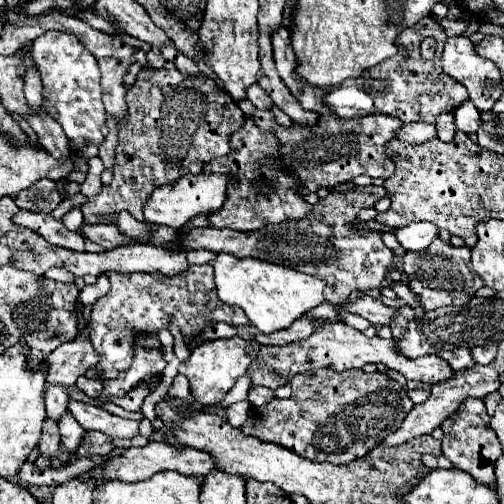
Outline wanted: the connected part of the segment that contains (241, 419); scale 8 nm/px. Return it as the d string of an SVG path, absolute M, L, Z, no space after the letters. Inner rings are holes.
M248 402L230 404L230 406L226 408L226 420L228 420L234 428L240 428L240 426L246 422L248 412L250 412L250 404L248 404Z

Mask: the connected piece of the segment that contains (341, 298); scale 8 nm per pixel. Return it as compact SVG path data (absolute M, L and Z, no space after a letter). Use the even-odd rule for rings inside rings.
M354 186L350 192L330 192L320 200L306 218L286 220L282 224L270 224L254 232L238 232L230 228L198 228L186 236L186 248L204 248L212 252L228 252L238 258L258 258L274 264L282 264L326 282L326 302L344 304L354 290L380 288L386 282L386 274L394 268L394 252L388 250L380 238L380 232L368 236L356 236L348 230L348 222L354 222L362 208L372 208L376 200L384 198L382 186Z

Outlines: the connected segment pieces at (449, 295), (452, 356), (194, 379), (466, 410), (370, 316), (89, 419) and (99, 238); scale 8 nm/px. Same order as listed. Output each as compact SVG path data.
M440 236L428 246L428 250L406 252L402 258L402 272L408 278L410 290L416 294L416 302L424 312L436 310L440 306L464 306L476 296L478 288L484 286L482 278L474 274L470 264L470 248L468 246L452 246L450 242L440 240Z
M456 348L454 352L442 352L442 354L436 354L436 356L446 360L452 370L462 370L462 368L472 368L474 366L474 360L472 360L468 348Z
M234 336L228 340L210 340L204 344L198 344L194 350L190 350L188 360L184 360L178 368L178 374L184 374L190 382L190 394L196 402L202 406L214 406L222 402L222 396L234 386L236 378L244 376L248 366L254 362L254 356L250 354L250 342Z
M466 398L466 402L462 402L462 406L458 406L458 410L442 424L442 432L444 432L442 454L454 464L454 468L472 474L476 482L494 488L492 486L496 482L494 462L502 454L502 446L494 430L490 430L488 422L490 422L490 416L486 414L484 402L480 398Z
M372 296L358 298L358 302L352 302L352 304L346 306L346 308L348 308L348 312L362 316L362 318L366 318L368 322L372 322L372 324L376 324L376 326L390 324L392 314L396 312L396 310L392 310L392 308L386 308L380 298L372 298Z
M70 400L68 410L72 410L72 416L80 422L84 430L98 430L114 438L134 438L138 436L138 422L136 420L124 420L120 416L114 416L94 404L84 404Z
M84 224L82 226L82 232L96 244L100 244L104 250L114 250L118 246L128 246L130 242L142 242L142 240L136 240L136 238L128 238L126 234L118 232L118 226L116 224L98 224L98 226L88 226Z

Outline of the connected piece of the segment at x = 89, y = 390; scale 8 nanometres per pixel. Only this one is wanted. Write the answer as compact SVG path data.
M81 376L77 379L77 388L84 391L88 397L96 398L103 389L103 383L99 380L88 379Z

